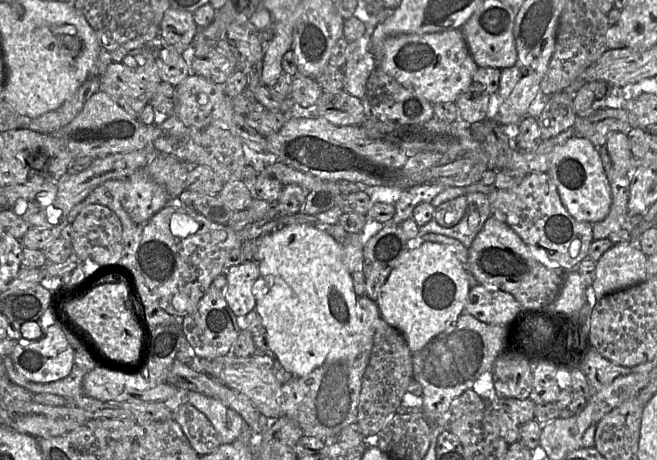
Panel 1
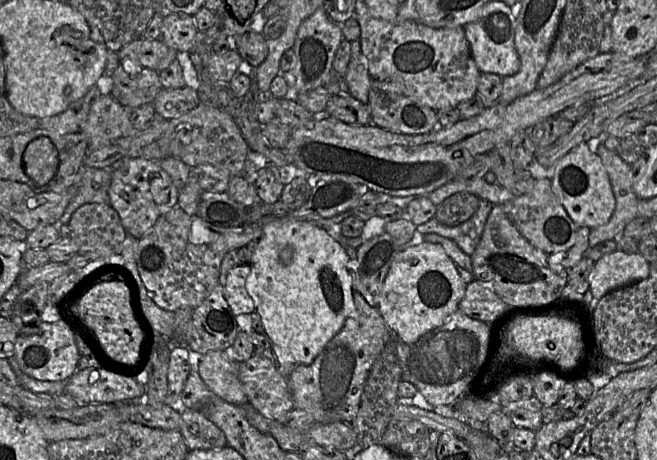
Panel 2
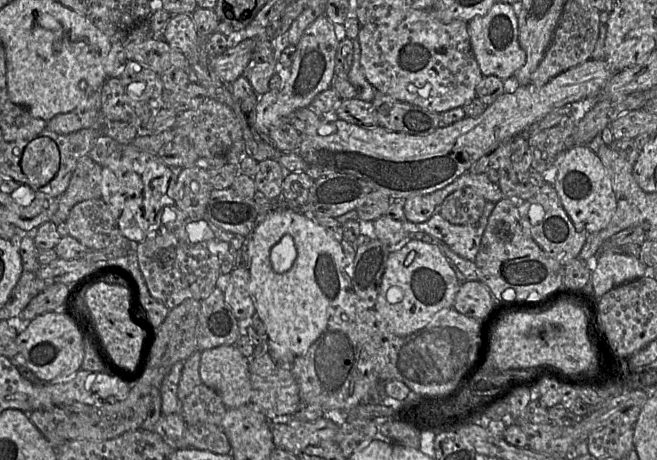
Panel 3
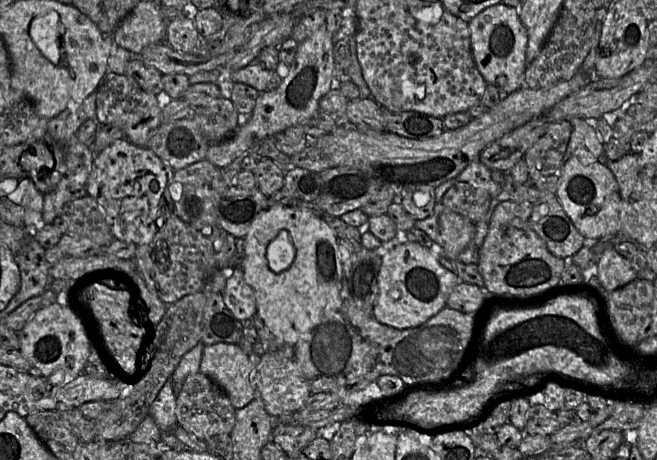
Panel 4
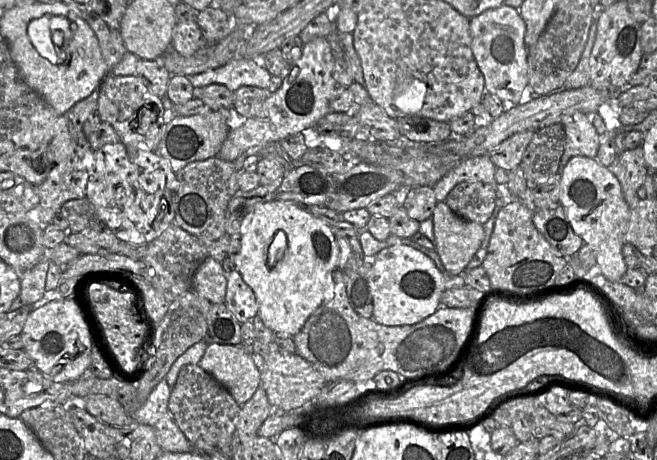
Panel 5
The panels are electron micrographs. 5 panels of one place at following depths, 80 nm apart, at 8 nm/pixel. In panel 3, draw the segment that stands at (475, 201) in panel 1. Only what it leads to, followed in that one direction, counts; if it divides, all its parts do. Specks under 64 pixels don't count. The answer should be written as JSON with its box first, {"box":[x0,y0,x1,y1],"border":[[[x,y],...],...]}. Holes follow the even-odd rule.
{"box":[415,201,495,261],"border":[[[487,201],[480,218],[471,224],[456,225],[448,222],[440,214],[439,206],[427,221],[415,224],[418,230],[440,239],[459,256],[474,261],[495,204]]]}

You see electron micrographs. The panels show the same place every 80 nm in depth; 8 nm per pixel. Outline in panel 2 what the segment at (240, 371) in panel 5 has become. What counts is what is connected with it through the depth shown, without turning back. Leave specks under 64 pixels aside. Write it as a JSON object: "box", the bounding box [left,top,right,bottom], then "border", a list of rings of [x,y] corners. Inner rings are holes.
{"box":[199,345,248,405],"border":[[[233,345],[226,350],[210,351],[201,356],[199,375],[206,387],[233,405],[248,403],[238,377],[239,363],[233,359]]]}

